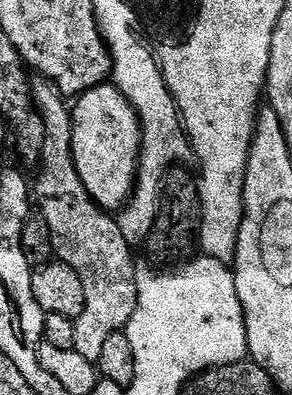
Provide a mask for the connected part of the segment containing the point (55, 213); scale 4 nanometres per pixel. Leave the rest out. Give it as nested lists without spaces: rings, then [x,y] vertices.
[[[39,84],[34,86],[33,92],[38,112],[43,114],[48,142],[45,146],[47,173],[39,177],[37,209],[45,223],[49,223],[51,242],[58,260],[73,267],[73,271],[81,275],[81,287],[85,287],[85,311],[74,318],[75,349],[85,355],[85,359],[99,363],[111,336],[126,330],[137,307],[137,262],[131,258],[133,246],[127,242],[125,235],[121,235],[118,220],[95,203],[77,175],[71,158],[72,110],[68,102],[54,85]]]

